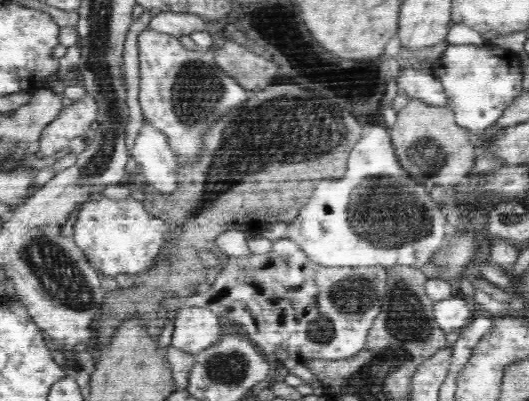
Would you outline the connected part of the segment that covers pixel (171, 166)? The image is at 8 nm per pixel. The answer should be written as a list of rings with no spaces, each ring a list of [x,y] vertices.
[[[143,121],[134,141],[132,157],[143,171],[139,183],[167,196],[176,191],[177,157],[171,152],[168,137],[160,129]]]

